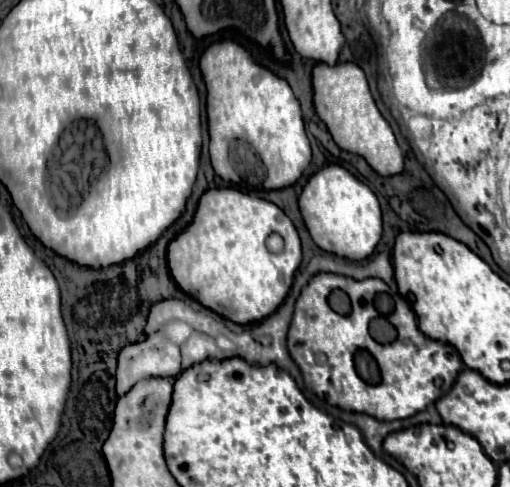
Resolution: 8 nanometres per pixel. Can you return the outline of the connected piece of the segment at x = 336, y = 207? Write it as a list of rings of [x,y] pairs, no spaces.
[[[340,164],[316,170],[298,198],[300,214],[312,240],[326,252],[350,260],[368,258],[382,236],[382,212],[376,194]]]

